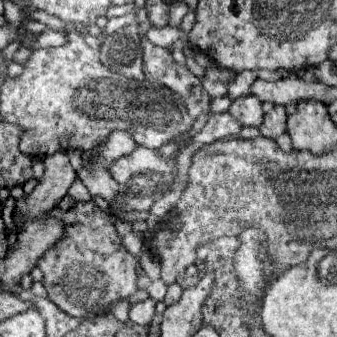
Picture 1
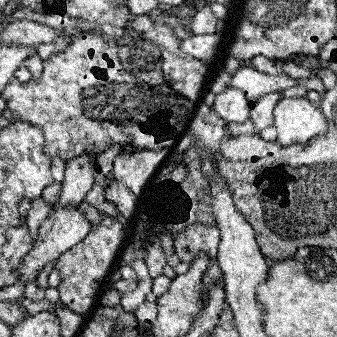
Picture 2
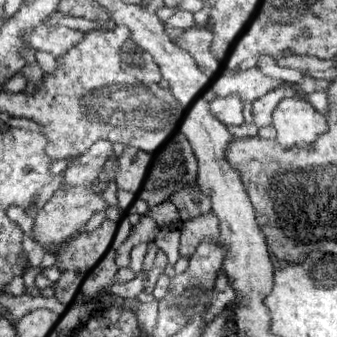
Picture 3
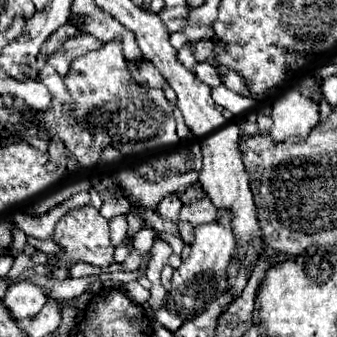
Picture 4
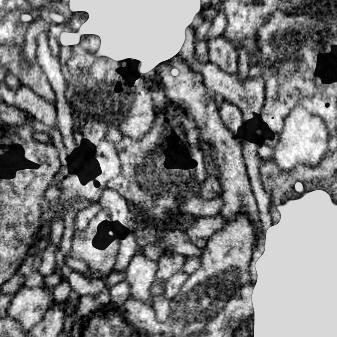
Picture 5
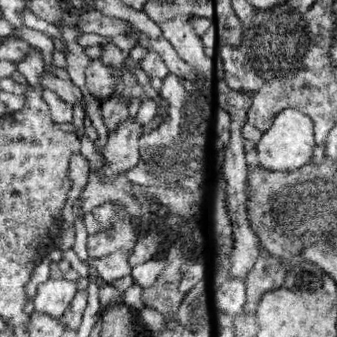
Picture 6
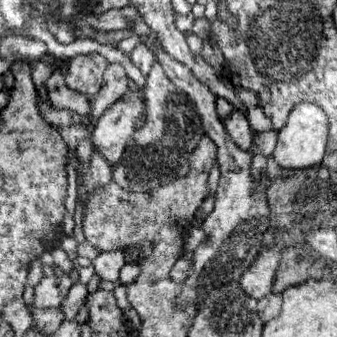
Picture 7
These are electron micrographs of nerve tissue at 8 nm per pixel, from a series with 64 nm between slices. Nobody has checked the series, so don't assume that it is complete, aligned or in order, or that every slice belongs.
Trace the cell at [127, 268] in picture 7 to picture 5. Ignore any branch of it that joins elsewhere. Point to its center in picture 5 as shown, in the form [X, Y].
[140, 272]

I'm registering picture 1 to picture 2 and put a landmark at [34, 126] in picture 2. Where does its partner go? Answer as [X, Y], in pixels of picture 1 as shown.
[20, 124]

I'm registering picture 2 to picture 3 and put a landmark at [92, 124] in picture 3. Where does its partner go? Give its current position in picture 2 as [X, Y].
[94, 119]

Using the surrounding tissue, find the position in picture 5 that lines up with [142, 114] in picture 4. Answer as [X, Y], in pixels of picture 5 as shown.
[120, 97]

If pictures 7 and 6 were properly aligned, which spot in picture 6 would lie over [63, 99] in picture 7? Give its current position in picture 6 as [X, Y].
[78, 101]

